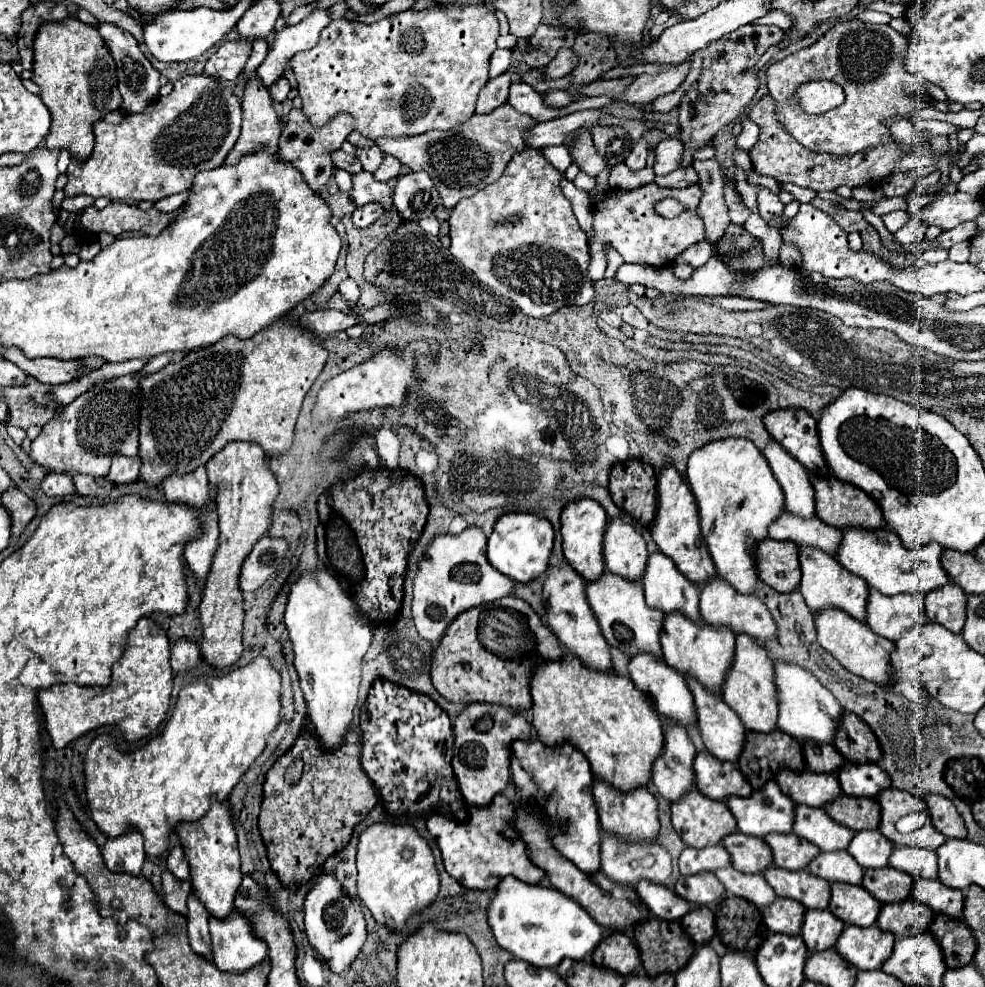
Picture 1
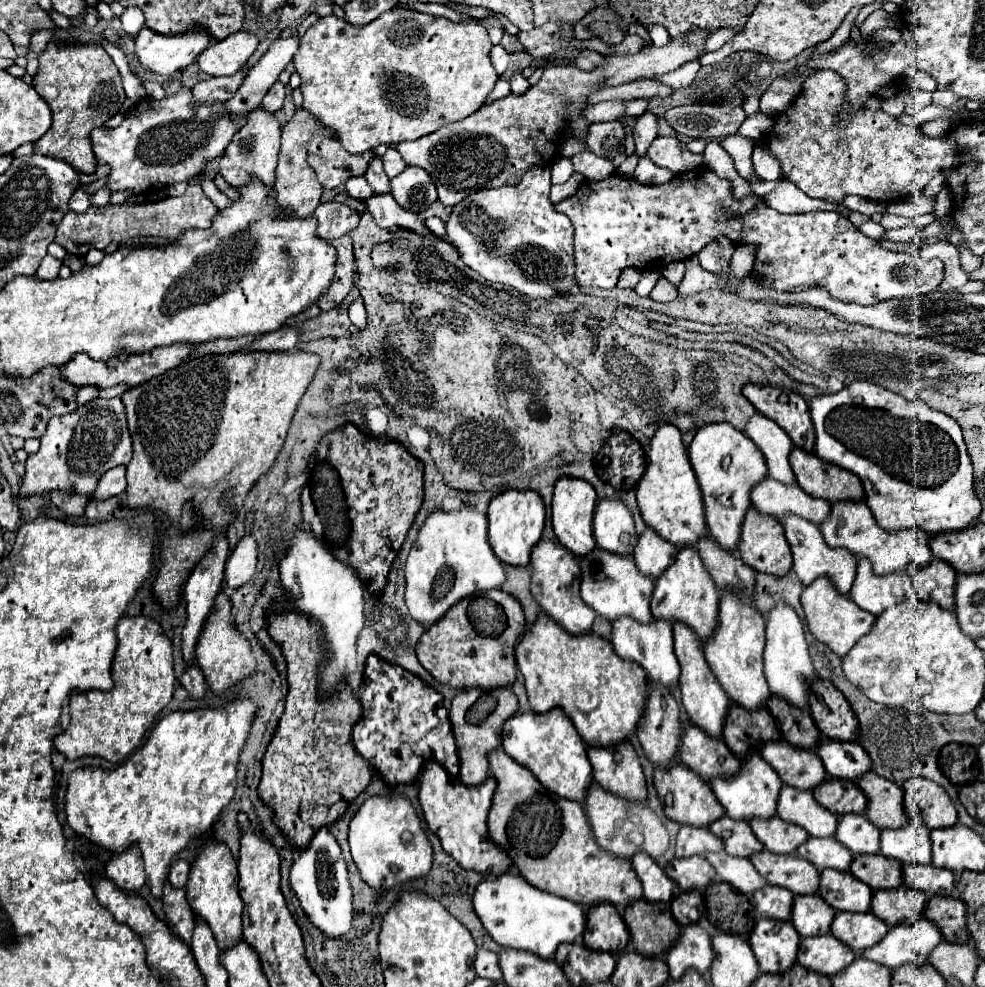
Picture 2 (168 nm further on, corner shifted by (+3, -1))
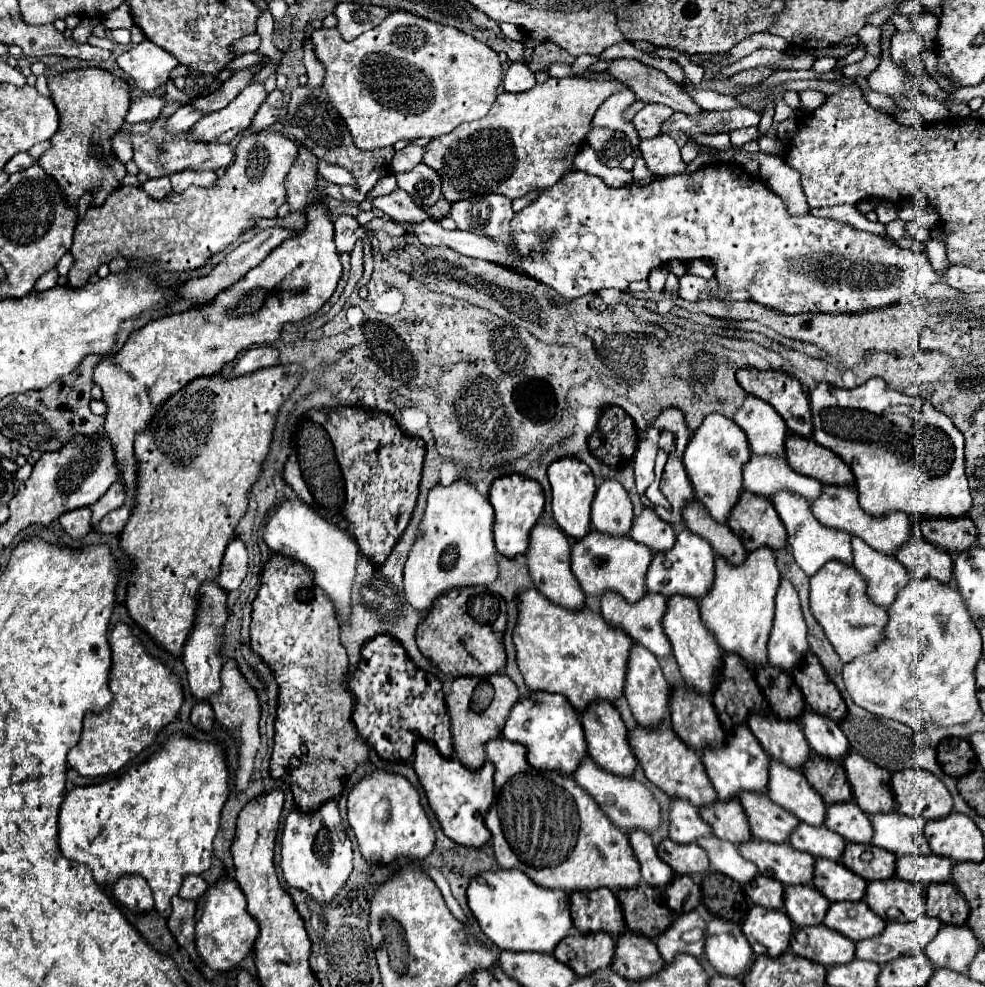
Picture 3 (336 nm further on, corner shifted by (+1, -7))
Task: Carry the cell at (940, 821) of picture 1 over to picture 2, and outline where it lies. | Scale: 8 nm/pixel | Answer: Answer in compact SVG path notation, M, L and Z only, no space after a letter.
M914 776L912 780L908 780L904 784L904 792L906 792L908 800L916 802L922 822L928 828L948 828L958 822L956 808L952 804L950 796L946 794L946 790L942 786L934 784L932 780L928 780L924 776L922 778Z

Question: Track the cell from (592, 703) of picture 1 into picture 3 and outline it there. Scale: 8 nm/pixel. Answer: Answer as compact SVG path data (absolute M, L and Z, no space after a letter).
M534 588L522 592L514 646L518 668L532 692L560 692L578 712L600 700L616 704L624 696L632 640L620 630L612 630L600 614L592 614L588 608L570 612L548 602Z

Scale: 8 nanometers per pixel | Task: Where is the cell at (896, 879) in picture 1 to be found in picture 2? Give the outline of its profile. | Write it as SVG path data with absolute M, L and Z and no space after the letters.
M882 854L874 856L854 856L850 872L866 882L872 890L898 888L902 884L902 862L890 860Z

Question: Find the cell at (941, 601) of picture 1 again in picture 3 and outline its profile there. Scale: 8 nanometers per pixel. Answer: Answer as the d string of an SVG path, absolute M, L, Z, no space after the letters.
M912 538L896 558L916 580L934 578L940 584L948 584L952 580L952 556L940 548L932 548L924 538Z

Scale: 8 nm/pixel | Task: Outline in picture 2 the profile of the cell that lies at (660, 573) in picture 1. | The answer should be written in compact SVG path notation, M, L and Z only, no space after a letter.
M646 526L634 546L634 560L644 574L658 578L676 560L676 552L678 548L674 544L662 540L662 536Z

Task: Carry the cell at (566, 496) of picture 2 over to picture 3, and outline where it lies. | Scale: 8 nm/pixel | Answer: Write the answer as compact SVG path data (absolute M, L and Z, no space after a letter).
M562 458L548 466L548 478L550 478L550 486L552 486L552 512L554 512L554 520L560 526L560 530L566 536L570 536L572 540L580 540L580 538L588 536L592 530L590 506L592 506L592 500L596 494L594 476L592 476L590 468L584 462L580 462L578 458Z

